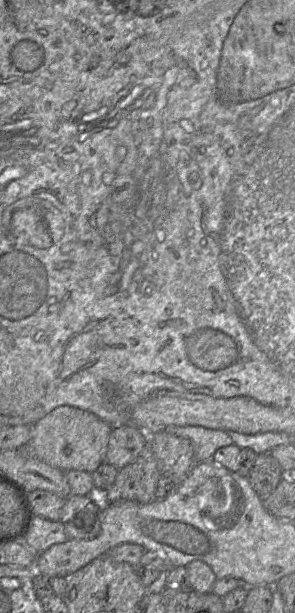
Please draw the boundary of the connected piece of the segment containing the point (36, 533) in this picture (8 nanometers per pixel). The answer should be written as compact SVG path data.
M32 514L17 540L23 541L35 554L40 554L54 544L66 542L68 537L60 521Z

